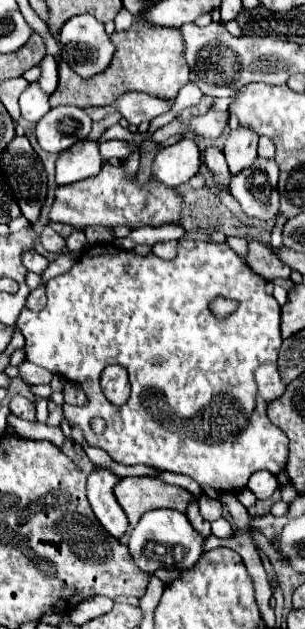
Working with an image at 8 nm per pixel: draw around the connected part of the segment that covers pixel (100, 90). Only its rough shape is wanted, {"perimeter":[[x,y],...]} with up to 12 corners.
{"perimeter":[[180,29],[114,31],[94,79],[60,61],[50,107],[104,107],[128,91],[174,99],[190,81]]}

